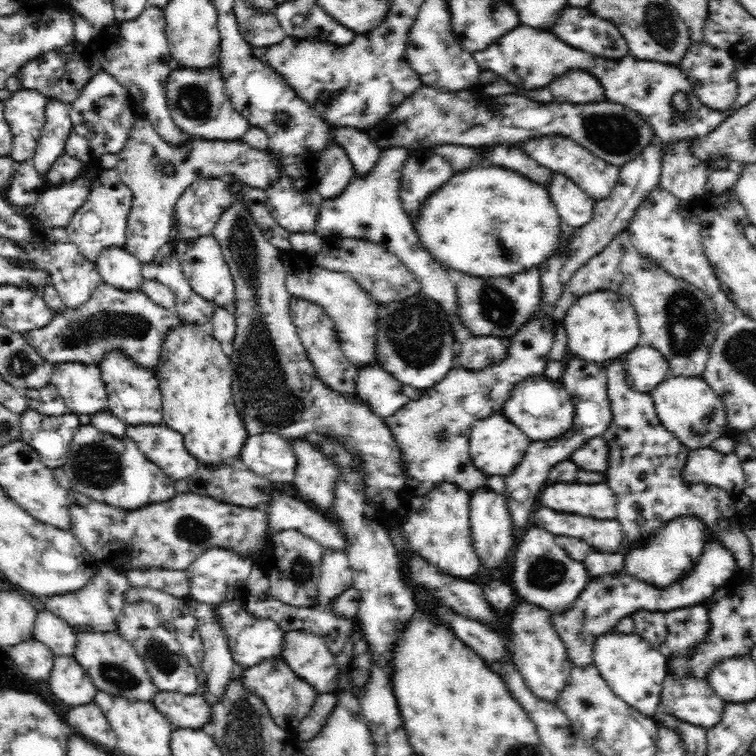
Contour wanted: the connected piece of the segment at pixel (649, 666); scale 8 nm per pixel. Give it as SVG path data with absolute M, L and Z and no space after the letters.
M611 630L600 635L594 642L593 664L602 678L622 700L648 716L654 715L660 708L659 699L667 674L667 659L637 633L620 634Z

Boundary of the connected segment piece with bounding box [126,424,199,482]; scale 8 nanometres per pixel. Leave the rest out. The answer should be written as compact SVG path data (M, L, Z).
M165 424L160 426L127 426L126 436L136 442L140 452L157 464L176 482L192 476L198 459L184 447L184 435Z

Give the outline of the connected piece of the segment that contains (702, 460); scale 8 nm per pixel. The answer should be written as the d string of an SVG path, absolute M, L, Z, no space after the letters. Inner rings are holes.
M711 447L691 450L682 468L685 484L710 484L737 496L743 493L744 474L734 452L724 454Z

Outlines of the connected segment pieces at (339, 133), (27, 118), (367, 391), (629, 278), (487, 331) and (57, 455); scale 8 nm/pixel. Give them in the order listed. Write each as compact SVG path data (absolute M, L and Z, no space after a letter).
M343 126L334 129L334 139L350 157L356 178L367 175L374 168L381 150L368 137L366 130Z
M20 89L11 93L11 96L4 101L4 116L13 134L11 157L22 162L34 157L41 130L46 122L45 108L49 99L40 94L37 90Z
M378 364L359 367L357 398L382 419L394 417L411 398L403 394L403 385Z
M627 231L618 233L602 252L595 254L570 277L570 280L564 285L560 298L557 298L555 302L552 318L557 322L562 322L569 306L572 306L572 303L576 302L580 295L597 290L610 290L629 298L639 320L641 343L661 352L668 362L670 377L700 377L703 375L703 369L706 368L709 360L719 325L715 304L707 294L704 294L692 283L668 274L662 266L654 264L649 258L644 258L632 244Z
M539 267L528 272L520 272L507 277L474 277L464 274L456 284L458 292L458 317L460 323L472 336L492 335L507 340L514 336L530 318L542 312L542 285L540 285Z
M28 409L20 416L21 434L26 443L38 451L42 462L51 469L66 462L74 433L80 426L76 413L50 417Z

